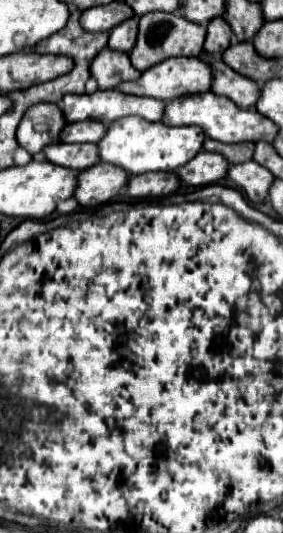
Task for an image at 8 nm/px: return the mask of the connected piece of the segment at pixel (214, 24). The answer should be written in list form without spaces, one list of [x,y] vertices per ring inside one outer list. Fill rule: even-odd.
[[[222,16],[212,18],[206,24],[206,40],[204,40],[204,50],[208,54],[222,54],[230,46],[230,26],[224,22]]]

